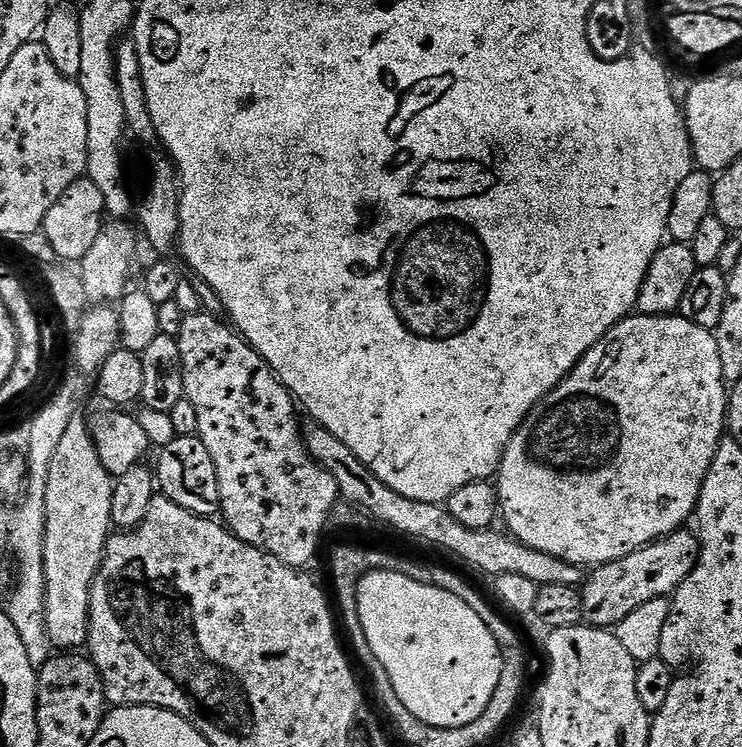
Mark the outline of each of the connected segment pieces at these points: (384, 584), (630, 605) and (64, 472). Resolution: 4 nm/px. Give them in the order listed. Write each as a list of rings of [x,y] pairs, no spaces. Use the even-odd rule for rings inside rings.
[[[380,568],[377,572],[366,573],[362,582],[358,582],[356,597],[358,598],[358,618],[362,622],[366,642],[370,642],[373,661],[380,664],[382,670],[386,670],[386,674],[390,674],[390,686],[394,686],[394,694],[398,694],[398,702],[402,702],[402,706],[406,706],[406,710],[410,710],[410,714],[414,714],[414,718],[426,722],[426,726],[435,728],[470,726],[470,722],[482,718],[482,710],[486,710],[486,706],[490,706],[490,698],[494,698],[494,690],[498,690],[498,682],[502,678],[502,654],[498,642],[494,638],[494,634],[490,634],[486,622],[482,622],[482,618],[478,618],[478,614],[474,614],[474,610],[470,610],[470,606],[466,606],[466,602],[462,602],[462,598],[454,598],[454,594],[450,594],[438,586],[426,586],[424,582],[414,582],[414,578],[406,578],[404,572],[391,572],[385,568]]]
[[[688,531],[672,532],[652,544],[647,544],[645,548],[634,550],[634,554],[626,554],[626,558],[618,558],[609,564],[593,567],[589,571],[592,573],[589,576],[587,573],[586,579],[579,589],[583,619],[593,628],[612,630],[627,616],[634,614],[634,610],[638,610],[638,606],[646,606],[646,602],[671,597],[672,593],[678,590],[678,586],[682,586],[682,582],[686,582],[686,578],[690,578],[690,570],[694,570],[700,557],[700,537],[695,531]]]
[[[78,411],[70,419],[70,423],[59,441],[52,462],[50,462],[50,473],[48,474],[48,484],[46,498],[44,499],[44,548],[43,548],[43,566],[44,577],[46,578],[47,594],[44,596],[44,621],[47,626],[47,634],[53,647],[60,650],[76,650],[78,646],[83,647],[88,638],[88,620],[89,620],[89,592],[92,589],[93,579],[98,569],[100,569],[101,558],[104,556],[104,548],[112,532],[112,515],[110,507],[113,506],[113,490],[115,488],[114,478],[109,474],[101,459],[98,458],[96,444],[92,440],[91,427],[88,418],[85,418],[83,411]]]

